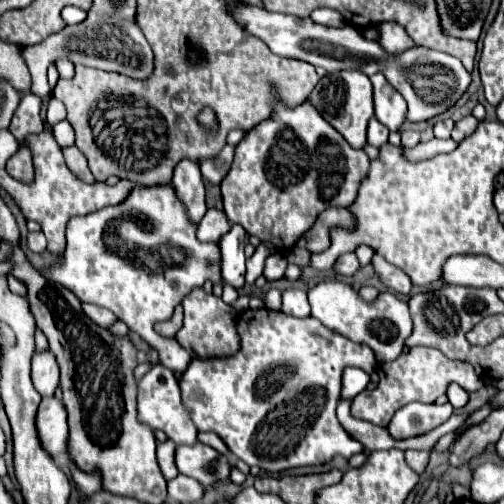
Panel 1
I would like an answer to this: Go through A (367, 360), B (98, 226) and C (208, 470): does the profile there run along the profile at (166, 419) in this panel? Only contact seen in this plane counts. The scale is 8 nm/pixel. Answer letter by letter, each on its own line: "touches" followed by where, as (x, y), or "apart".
A: touches (186, 406)
B: touches (167, 367)
C: touches (186, 444)

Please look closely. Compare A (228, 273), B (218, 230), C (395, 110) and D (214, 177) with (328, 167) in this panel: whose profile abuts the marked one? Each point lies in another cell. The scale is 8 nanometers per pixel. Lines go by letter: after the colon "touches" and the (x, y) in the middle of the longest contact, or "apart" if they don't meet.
A: touches (241, 226)
B: touches (225, 215)
C: apart
D: touches (231, 166)

